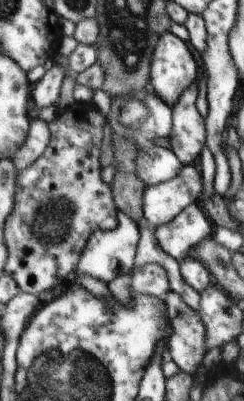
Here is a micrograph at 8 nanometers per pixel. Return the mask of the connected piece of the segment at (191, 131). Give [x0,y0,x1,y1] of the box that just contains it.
[170,82,207,165]

